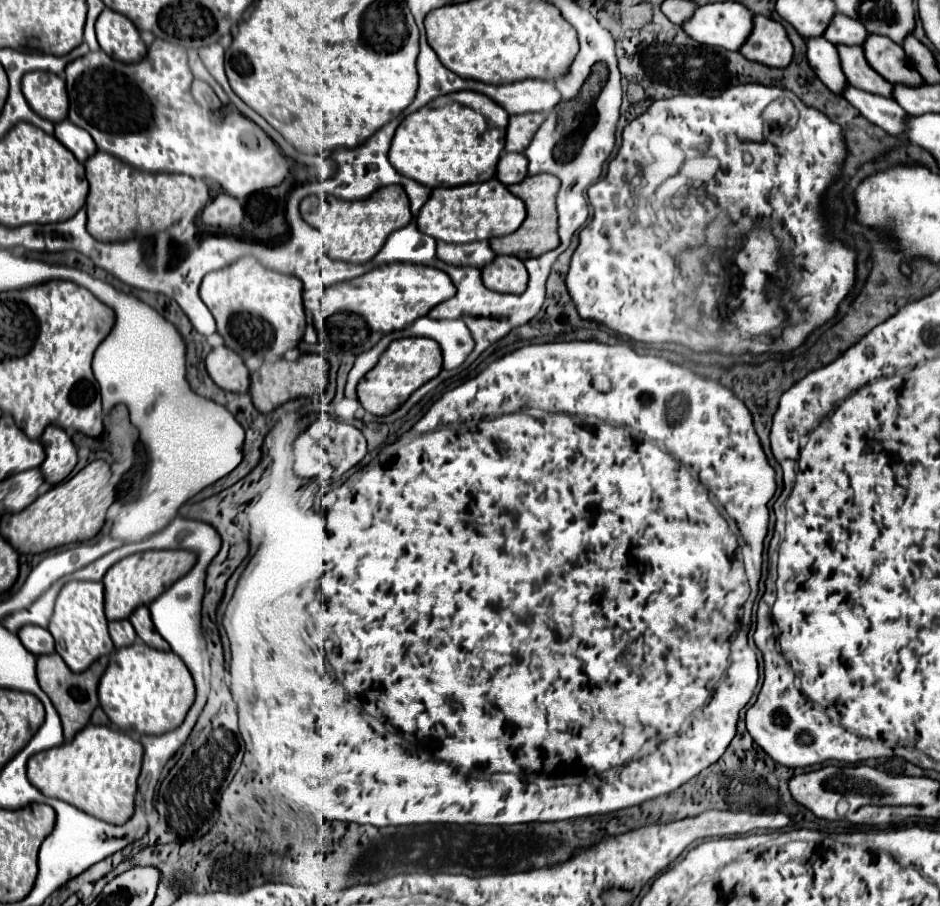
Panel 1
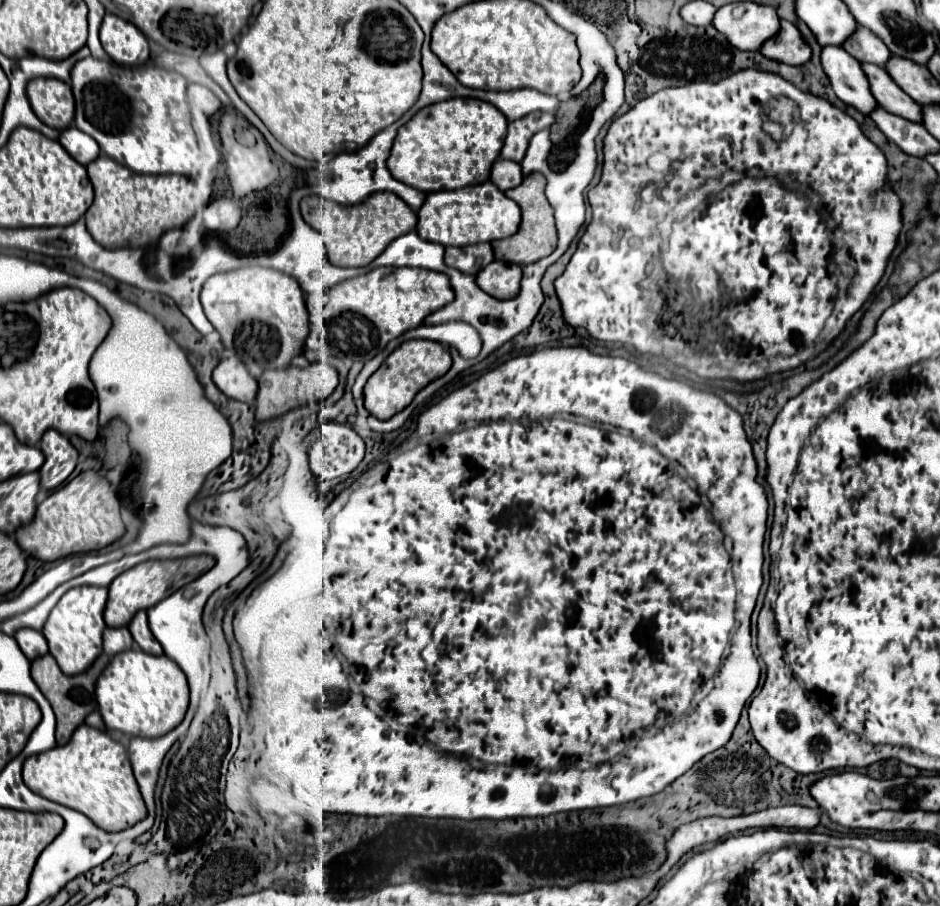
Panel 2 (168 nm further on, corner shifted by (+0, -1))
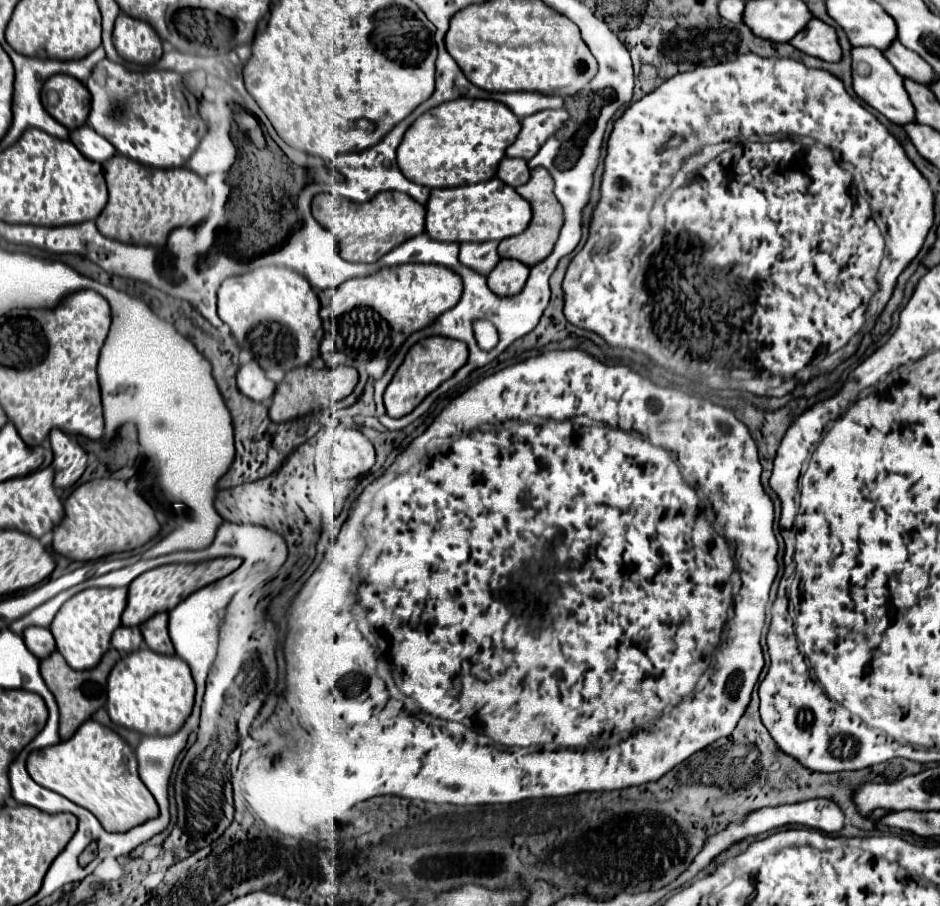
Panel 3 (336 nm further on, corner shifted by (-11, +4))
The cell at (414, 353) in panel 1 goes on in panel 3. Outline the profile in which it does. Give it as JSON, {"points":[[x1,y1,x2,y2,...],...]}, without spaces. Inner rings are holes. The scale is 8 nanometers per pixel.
{"points":[[427,337,419,343,415,343,401,367,397,369,393,381,389,383,385,391,385,407,389,417,403,417,411,413,431,391,435,391,443,381,451,379,455,371,459,371,467,363,469,351,467,345,461,341,451,341,445,337]]}

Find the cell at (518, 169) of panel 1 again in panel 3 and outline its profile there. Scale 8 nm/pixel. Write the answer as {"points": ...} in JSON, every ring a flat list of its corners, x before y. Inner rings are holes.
{"points":[[503,157,497,169,497,177,511,187,519,187,529,181,529,167,525,159,509,159]]}

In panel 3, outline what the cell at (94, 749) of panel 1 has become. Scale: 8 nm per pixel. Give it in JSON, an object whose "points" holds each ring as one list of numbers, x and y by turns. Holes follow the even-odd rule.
{"points":[[93,719,85,721,71,739,33,751,27,757,27,773,41,787,91,811,109,833,129,831,159,815,157,801,139,779,135,751,115,731]]}

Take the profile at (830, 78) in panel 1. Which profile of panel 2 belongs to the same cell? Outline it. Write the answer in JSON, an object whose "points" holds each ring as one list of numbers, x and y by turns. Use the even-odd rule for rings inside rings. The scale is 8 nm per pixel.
{"points":[[824,46,820,64,834,94,842,102,854,106,862,114,870,114,870,110,874,110,876,100,870,96,870,84,866,82,866,76,862,74,860,62,856,58,846,54,846,50,840,46]]}

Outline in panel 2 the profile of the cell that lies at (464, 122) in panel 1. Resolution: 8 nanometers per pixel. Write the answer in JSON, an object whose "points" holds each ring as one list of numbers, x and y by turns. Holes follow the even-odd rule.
{"points":[[450,98,430,104,398,130,388,158,388,170,396,180,422,192,482,184,490,178,490,168,500,156,506,126,506,116,482,100]]}

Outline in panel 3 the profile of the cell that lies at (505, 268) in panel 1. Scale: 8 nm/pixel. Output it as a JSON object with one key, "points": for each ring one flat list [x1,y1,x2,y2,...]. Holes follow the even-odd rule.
{"points":[[501,259,497,267,489,273,487,281,489,281,489,289,495,295,505,297,505,295,517,295,525,287,527,277,529,277,527,265,515,259]]}

